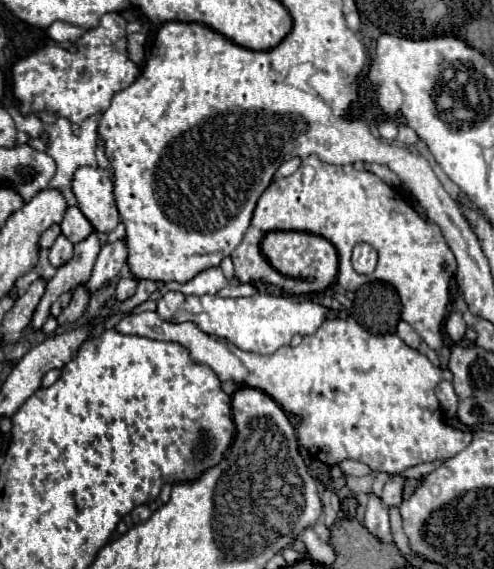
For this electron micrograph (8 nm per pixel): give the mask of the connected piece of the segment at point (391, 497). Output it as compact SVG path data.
M390 477L388 479L388 483L384 485L384 491L382 491L382 503L386 505L386 507L398 507L400 503L402 503L402 499L400 499L400 493L402 493L402 485L404 485L404 479L402 477Z

